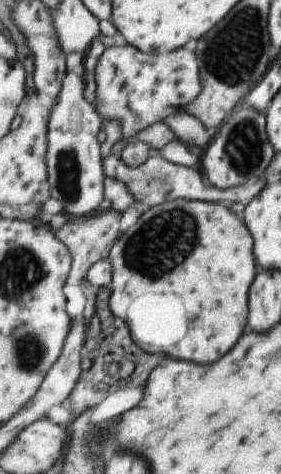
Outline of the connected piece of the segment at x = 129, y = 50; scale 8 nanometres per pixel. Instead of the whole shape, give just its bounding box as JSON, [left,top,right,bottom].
[95,43,203,143]

